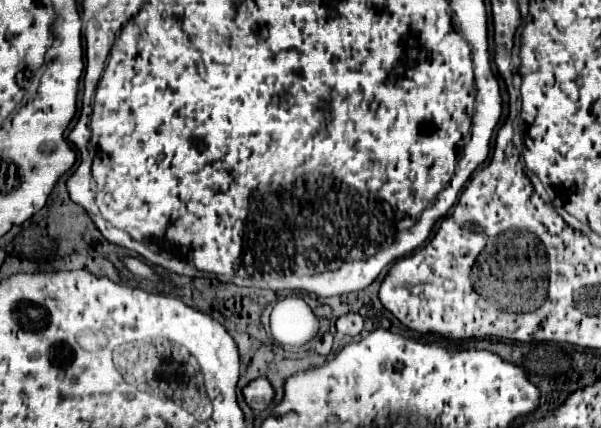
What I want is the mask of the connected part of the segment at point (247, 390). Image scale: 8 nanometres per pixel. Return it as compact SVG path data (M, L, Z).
M256 378L242 388L244 400L252 410L264 410L274 398L274 390L266 378Z

